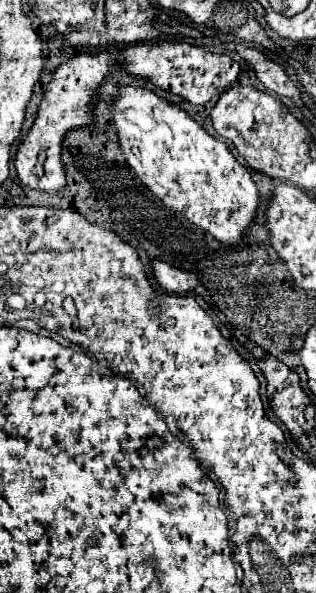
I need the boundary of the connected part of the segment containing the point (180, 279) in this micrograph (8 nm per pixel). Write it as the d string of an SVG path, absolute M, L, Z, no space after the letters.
M154 261L154 279L162 289L172 293L192 291L198 285L198 277L194 273L182 273L164 261Z

